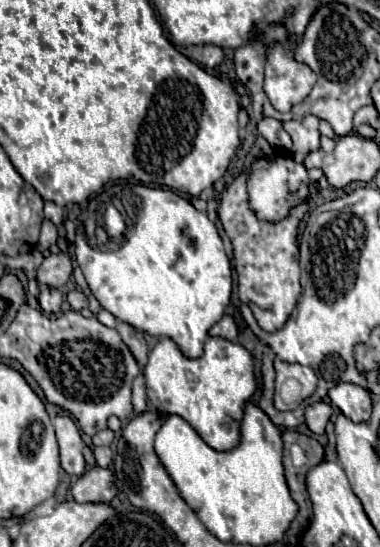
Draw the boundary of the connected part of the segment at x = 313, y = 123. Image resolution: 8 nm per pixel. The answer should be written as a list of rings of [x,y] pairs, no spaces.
[[[308,115],[300,121],[286,121],[284,123],[284,129],[288,131],[288,135],[292,137],[294,141],[294,147],[292,147],[292,157],[294,161],[302,163],[304,157],[318,149],[320,147],[320,133],[318,133],[318,117],[314,115]]]

